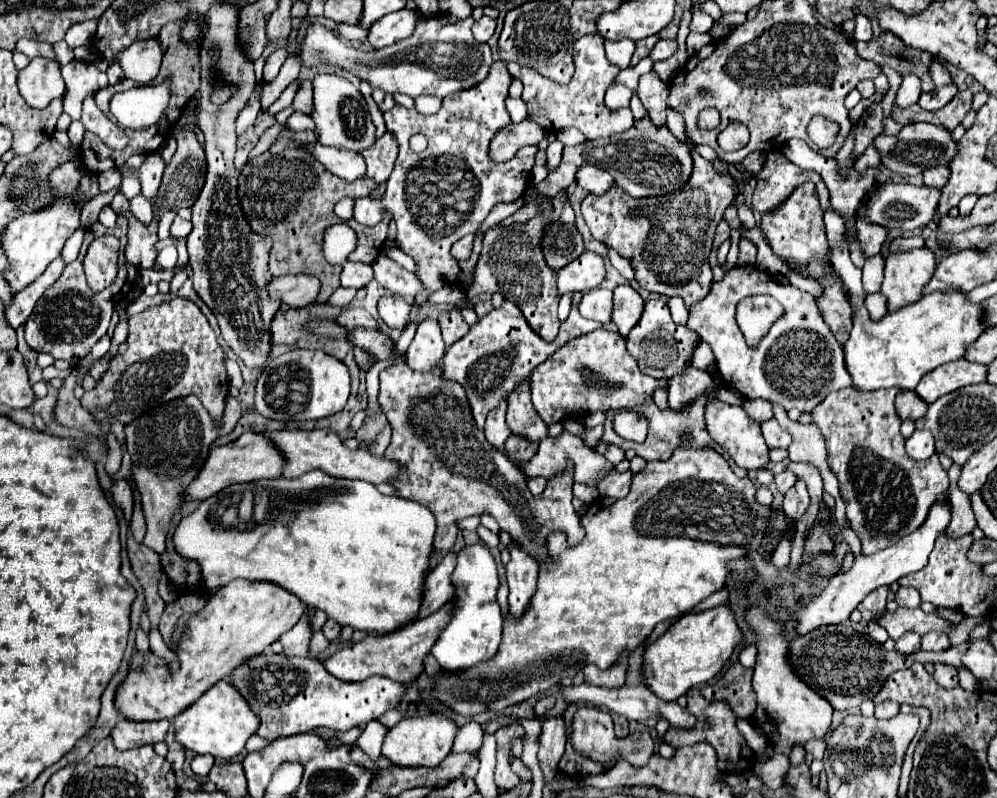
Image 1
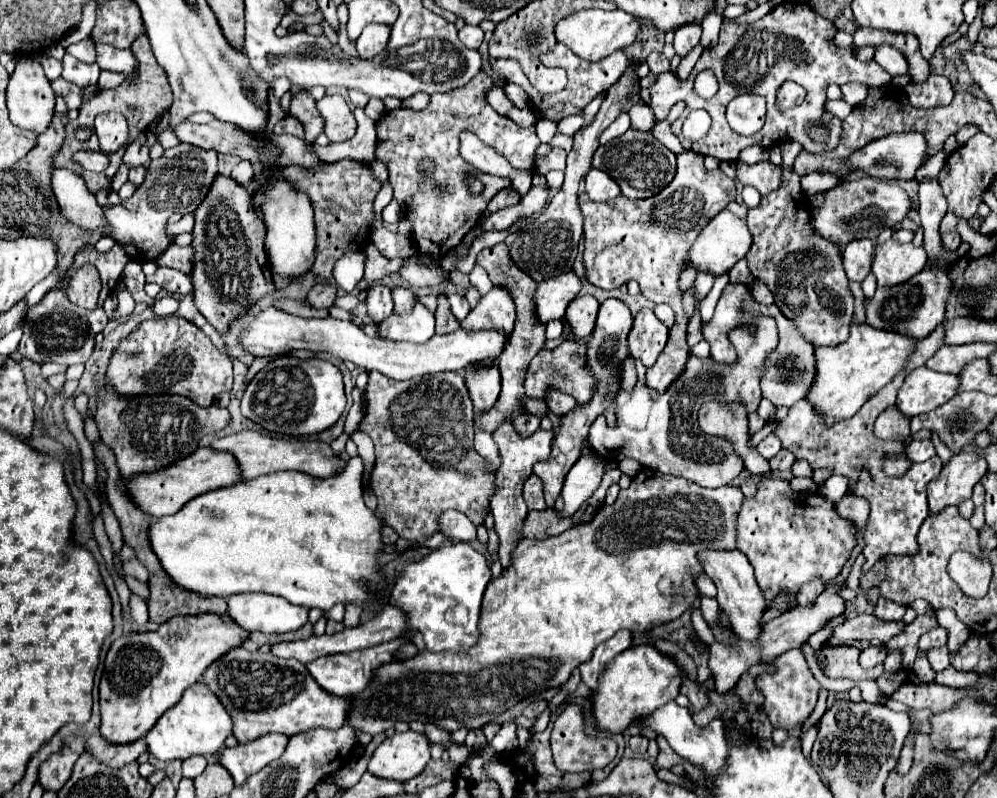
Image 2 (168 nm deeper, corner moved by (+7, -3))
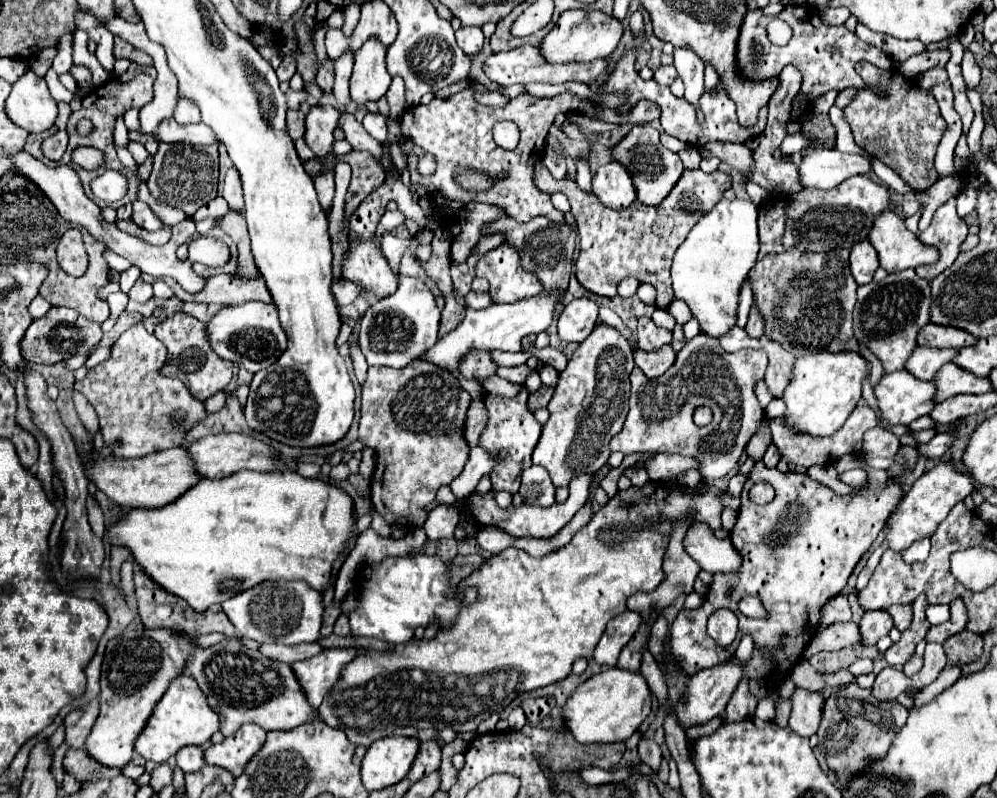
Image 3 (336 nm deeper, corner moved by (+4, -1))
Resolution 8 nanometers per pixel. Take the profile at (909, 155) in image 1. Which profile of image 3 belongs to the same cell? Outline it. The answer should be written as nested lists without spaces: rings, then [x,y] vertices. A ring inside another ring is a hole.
[[[814,149],[806,155],[802,155],[802,163],[798,165],[800,185],[802,187],[816,187],[816,189],[830,189],[838,183],[846,181],[852,175],[864,175],[870,171],[870,159],[862,155],[848,155],[840,153],[838,149]]]

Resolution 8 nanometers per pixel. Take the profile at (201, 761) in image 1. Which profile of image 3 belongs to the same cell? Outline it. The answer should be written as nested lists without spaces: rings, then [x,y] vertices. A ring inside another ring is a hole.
[[[186,745],[186,747],[178,749],[178,753],[176,753],[176,765],[184,773],[194,773],[200,767],[204,767],[202,755],[204,755],[204,751],[202,751],[200,745]]]

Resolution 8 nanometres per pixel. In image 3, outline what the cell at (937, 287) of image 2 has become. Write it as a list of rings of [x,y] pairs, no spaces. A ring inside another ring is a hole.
[[[914,269],[892,273],[882,281],[858,287],[854,337],[880,359],[884,375],[902,369],[902,361],[906,361],[916,349],[914,339],[926,323],[930,323],[930,283],[920,279]]]

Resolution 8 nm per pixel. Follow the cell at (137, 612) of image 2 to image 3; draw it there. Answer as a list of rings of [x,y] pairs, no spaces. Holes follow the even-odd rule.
[[[89,494],[86,502],[88,511],[88,521],[92,527],[93,533],[99,537],[103,538],[105,534],[105,518],[104,514],[96,500]]]

